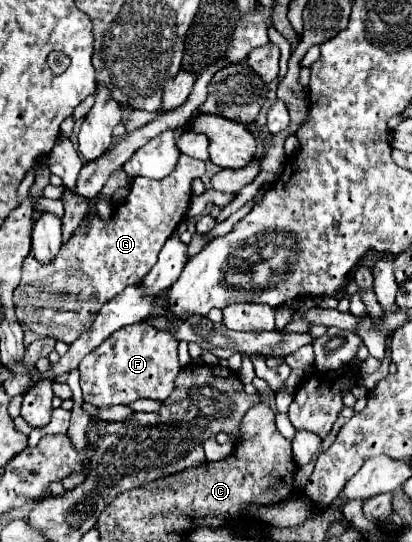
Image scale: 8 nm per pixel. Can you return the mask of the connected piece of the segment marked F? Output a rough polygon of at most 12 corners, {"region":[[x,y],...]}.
{"region":[[119,328],[81,360],[95,408],[167,400],[181,370],[169,332]]}

